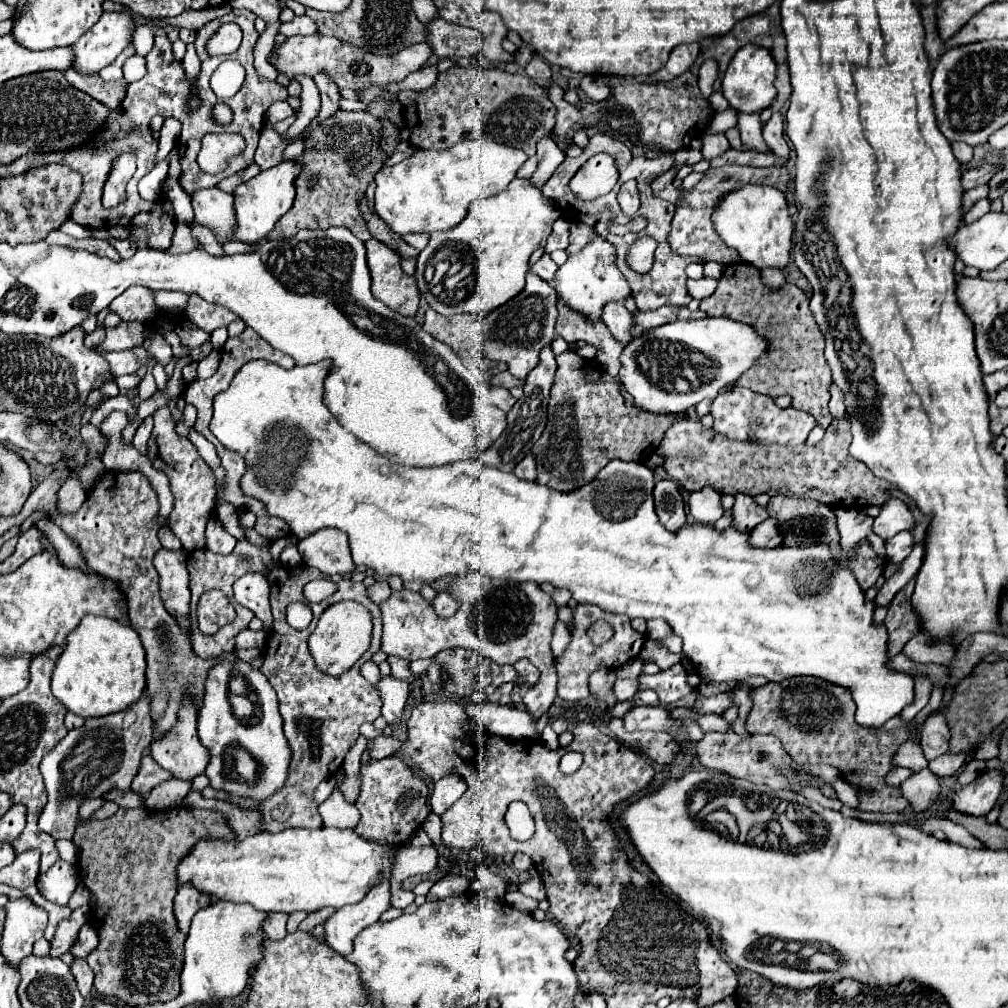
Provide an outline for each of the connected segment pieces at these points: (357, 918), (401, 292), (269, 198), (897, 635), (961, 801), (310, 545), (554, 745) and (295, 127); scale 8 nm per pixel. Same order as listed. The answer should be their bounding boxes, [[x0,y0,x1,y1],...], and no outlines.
[[326,879,390,957],[366,239,420,317],[234,161,300,243],[886,577,922,657],[952,771,1004,817],[300,529,354,575],[542,723,559,750],[282,75,320,141]]

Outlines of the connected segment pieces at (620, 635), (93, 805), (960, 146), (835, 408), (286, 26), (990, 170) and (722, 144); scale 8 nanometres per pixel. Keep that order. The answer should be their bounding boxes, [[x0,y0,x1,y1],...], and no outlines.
[[554,603,646,701],[80,797,104,819],[952,143,972,165],[830,385,846,417],[280,15,316,37],[962,165,998,191],[702,133,730,161]]

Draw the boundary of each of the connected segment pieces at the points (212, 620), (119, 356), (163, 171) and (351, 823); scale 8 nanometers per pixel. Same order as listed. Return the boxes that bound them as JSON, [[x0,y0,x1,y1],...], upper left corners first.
[[198,591,236,633],[102,349,140,377],[138,157,169,201],[320,791,358,829]]

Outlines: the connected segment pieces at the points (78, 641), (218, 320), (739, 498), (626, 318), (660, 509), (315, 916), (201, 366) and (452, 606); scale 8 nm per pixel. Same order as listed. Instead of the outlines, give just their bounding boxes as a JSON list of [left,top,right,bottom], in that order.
[[52,615,146,717],[180,295,238,333],[732,495,768,533],[602,303,632,345],[654,479,686,531],[298,907,334,931],[198,351,220,379],[432,593,458,617]]

